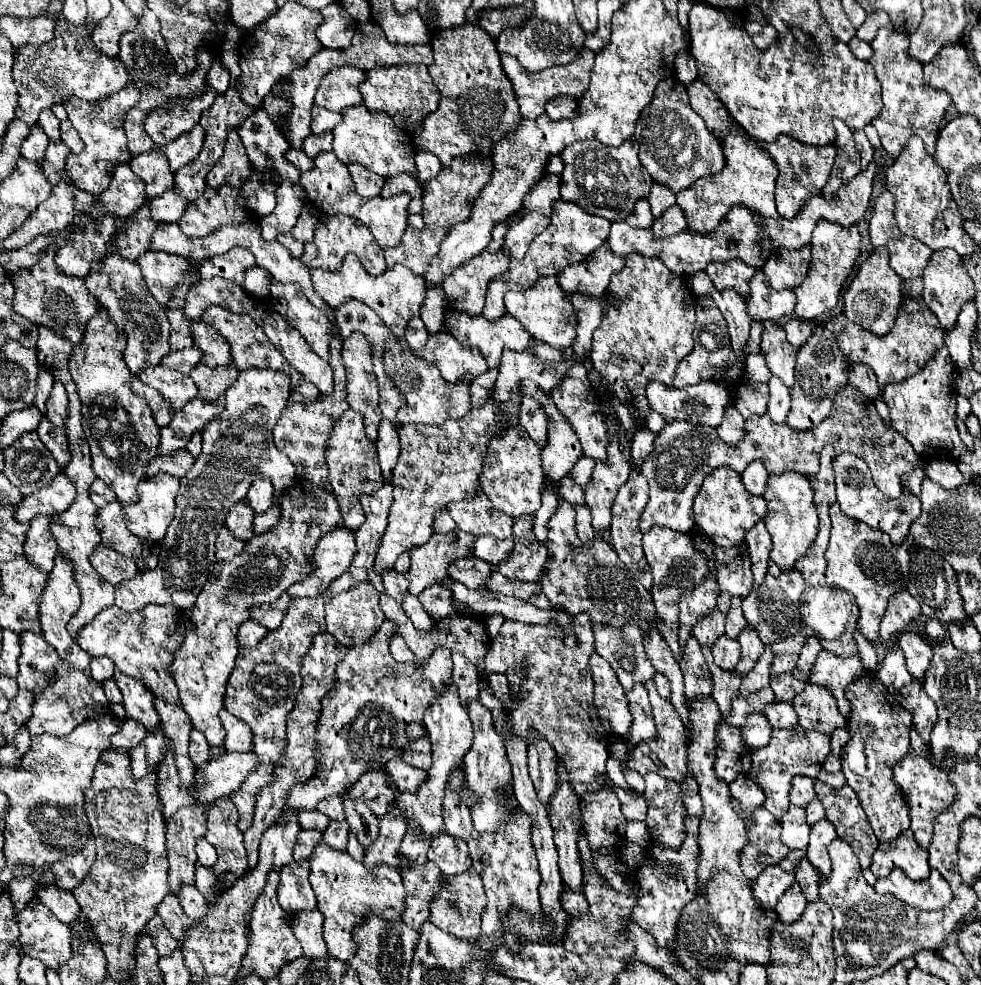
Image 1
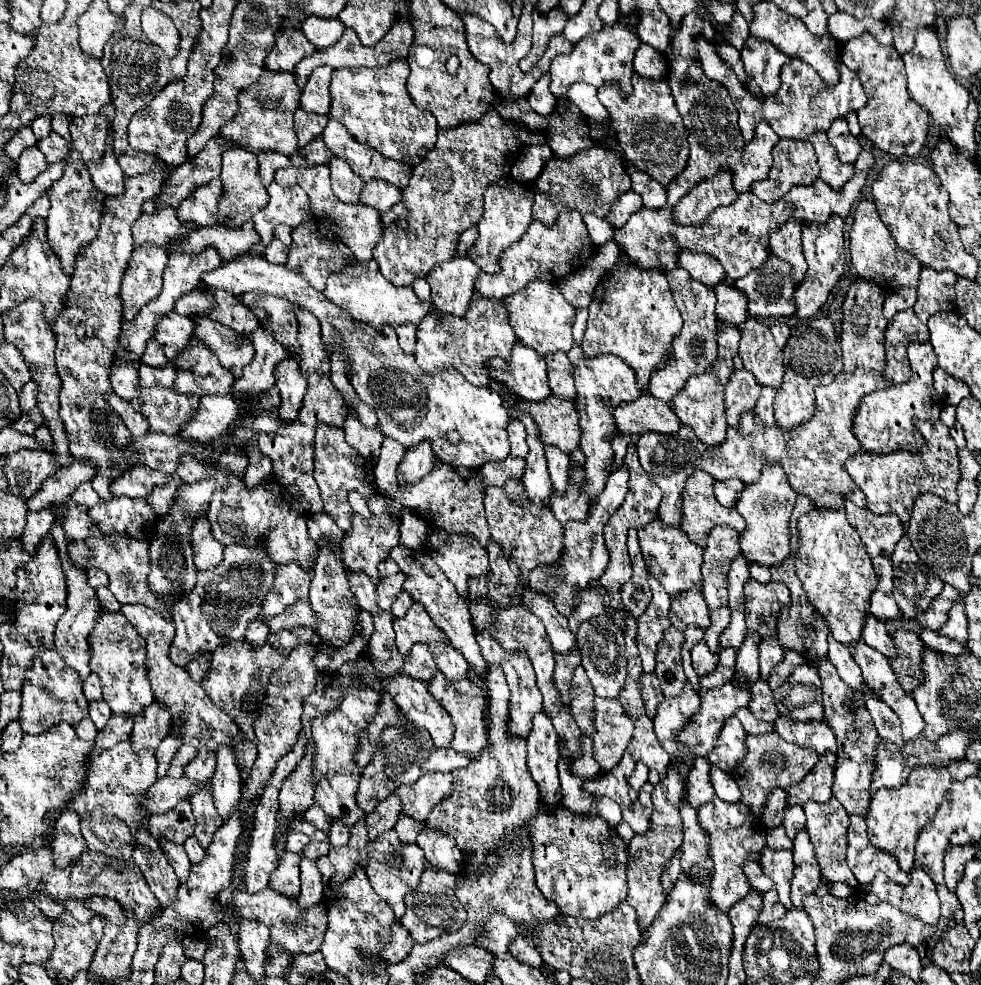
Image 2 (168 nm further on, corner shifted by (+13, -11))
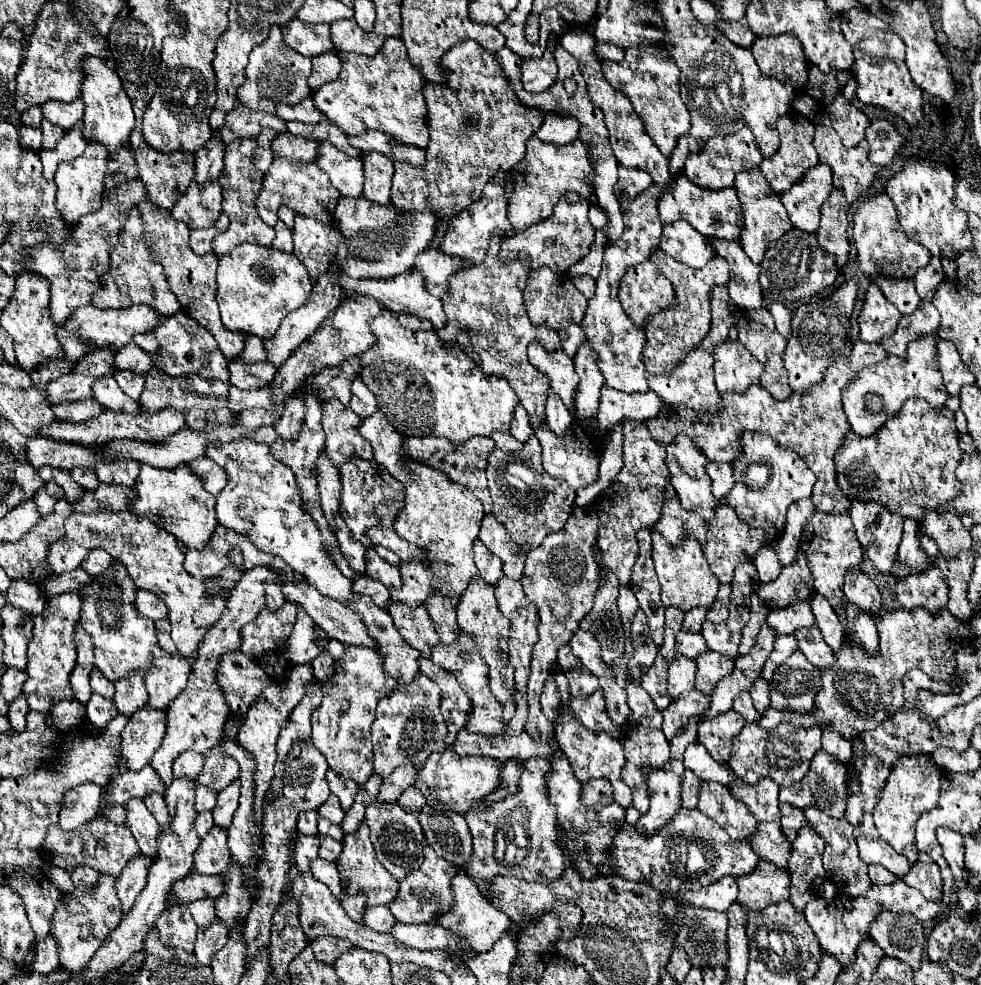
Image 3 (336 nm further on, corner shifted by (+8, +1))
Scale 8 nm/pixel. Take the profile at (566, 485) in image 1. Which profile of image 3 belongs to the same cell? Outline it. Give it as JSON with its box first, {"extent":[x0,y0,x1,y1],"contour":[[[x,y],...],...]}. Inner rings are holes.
{"extent":[546,390,572,436],"contour":[[[550,390],[546,394],[546,422],[558,436],[564,436],[572,422],[572,416],[568,408],[562,404],[560,396],[554,396],[554,392]]]}

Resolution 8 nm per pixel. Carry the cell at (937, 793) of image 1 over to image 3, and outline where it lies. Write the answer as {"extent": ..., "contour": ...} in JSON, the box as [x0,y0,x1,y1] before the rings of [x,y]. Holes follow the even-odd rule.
{"extent":[872,756,940,864],"contour":[[[900,756],[892,766],[892,772],[882,790],[882,798],[872,812],[882,840],[886,840],[894,850],[906,856],[910,864],[914,864],[914,860],[918,858],[918,848],[914,844],[914,824],[922,812],[938,804],[940,792],[940,768],[925,767],[934,767],[933,760],[923,756]],[[907,759],[911,764],[906,764]]]}

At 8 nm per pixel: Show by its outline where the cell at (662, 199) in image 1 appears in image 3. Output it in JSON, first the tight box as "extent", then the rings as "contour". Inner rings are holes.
{"extent":[560,30,670,184],"contour":[[[570,30],[570,32],[560,36],[560,44],[580,62],[580,72],[586,80],[588,94],[590,94],[594,106],[598,106],[604,112],[604,122],[606,122],[606,128],[610,132],[610,144],[612,144],[612,150],[614,150],[618,164],[622,164],[626,168],[642,168],[642,170],[652,174],[656,184],[666,184],[666,180],[670,178],[668,158],[662,156],[662,152],[658,152],[658,146],[642,130],[642,120],[634,112],[630,100],[622,92],[616,92],[614,88],[610,88],[610,84],[602,76],[602,60],[594,54],[594,44],[596,44],[594,38],[582,30]]]}

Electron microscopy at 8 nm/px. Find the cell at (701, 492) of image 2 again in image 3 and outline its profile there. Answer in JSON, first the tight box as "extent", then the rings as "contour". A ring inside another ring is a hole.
{"extent":[666,434,726,522],"contour":[[[680,434],[676,436],[674,442],[670,442],[668,446],[668,454],[666,454],[666,466],[670,470],[670,484],[672,488],[676,490],[682,506],[686,510],[694,510],[698,512],[706,522],[710,522],[714,518],[714,508],[720,506],[720,504],[726,504],[726,500],[718,500],[712,496],[710,492],[710,476],[706,474],[706,462],[708,458],[692,444],[692,440],[686,436],[686,434]]]}

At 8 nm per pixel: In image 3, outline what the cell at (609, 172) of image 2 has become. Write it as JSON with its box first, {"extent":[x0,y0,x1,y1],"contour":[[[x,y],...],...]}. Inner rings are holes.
{"extent":[508,136,594,232],"contour":[[[536,136],[526,142],[526,158],[518,162],[510,174],[514,180],[514,194],[508,200],[508,220],[514,232],[524,232],[530,224],[552,216],[552,208],[566,192],[578,192],[584,198],[592,196],[594,170],[588,162],[588,144],[574,140],[572,144],[544,144]]]}

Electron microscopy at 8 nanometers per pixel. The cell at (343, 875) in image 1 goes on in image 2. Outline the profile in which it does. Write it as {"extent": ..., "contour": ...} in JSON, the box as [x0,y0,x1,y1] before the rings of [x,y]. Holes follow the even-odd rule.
{"extent":[317,822,369,886],"contour":[[[363,822],[351,830],[351,840],[345,848],[331,848],[329,854],[317,860],[317,868],[323,876],[323,882],[331,882],[333,886],[341,886],[349,876],[353,876],[353,868],[367,864],[369,856],[365,854],[365,846],[369,844],[367,830]]]}

